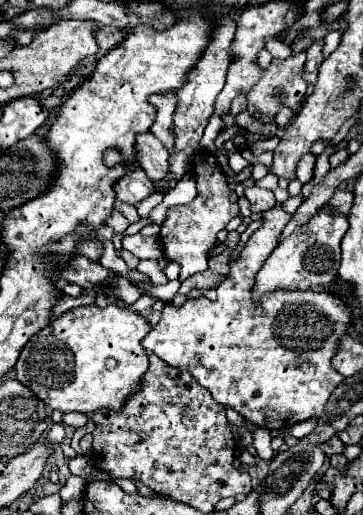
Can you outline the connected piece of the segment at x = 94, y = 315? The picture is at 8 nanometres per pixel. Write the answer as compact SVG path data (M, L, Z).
M116 305L76 307L64 313L62 317L50 321L24 345L16 363L16 379L22 385L28 385L28 389L32 389L48 407L60 409L62 413L92 413L102 407L120 411L128 397L136 393L136 389L140 389L142 377L148 369L148 355L144 353L140 341L150 329L152 327L146 321L146 317L128 309L120 309Z

